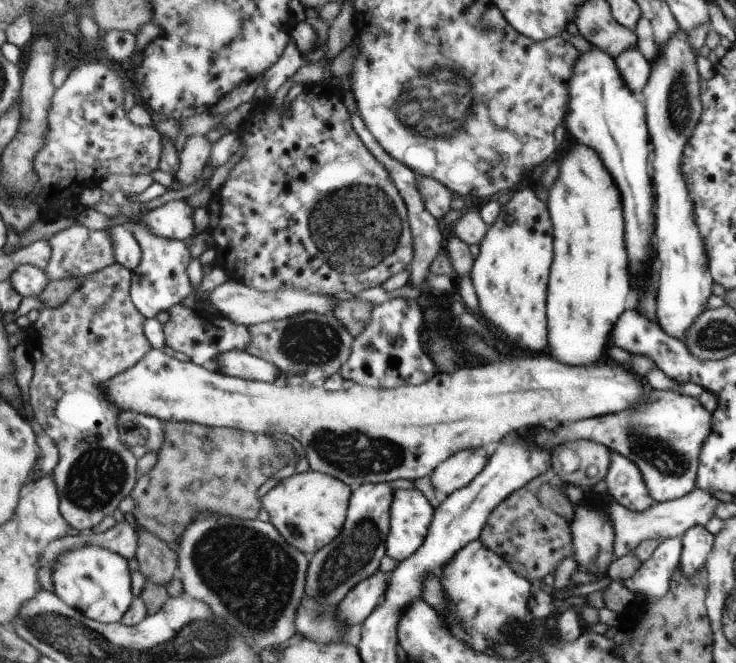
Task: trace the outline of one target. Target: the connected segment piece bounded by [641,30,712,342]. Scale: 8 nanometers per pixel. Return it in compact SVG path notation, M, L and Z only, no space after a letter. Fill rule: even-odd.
M678 30L659 46L659 52L651 62L647 82L641 89L652 142L649 165L659 218L659 280L655 294L655 320L665 334L681 342L685 338L685 328L690 330L694 320L705 311L705 300L711 294L712 277L709 276L706 248L703 248L702 236L699 236L695 226L694 201L687 192L686 180L681 176L683 148L686 148L699 116L702 116L695 58L697 52L687 42L685 33Z

